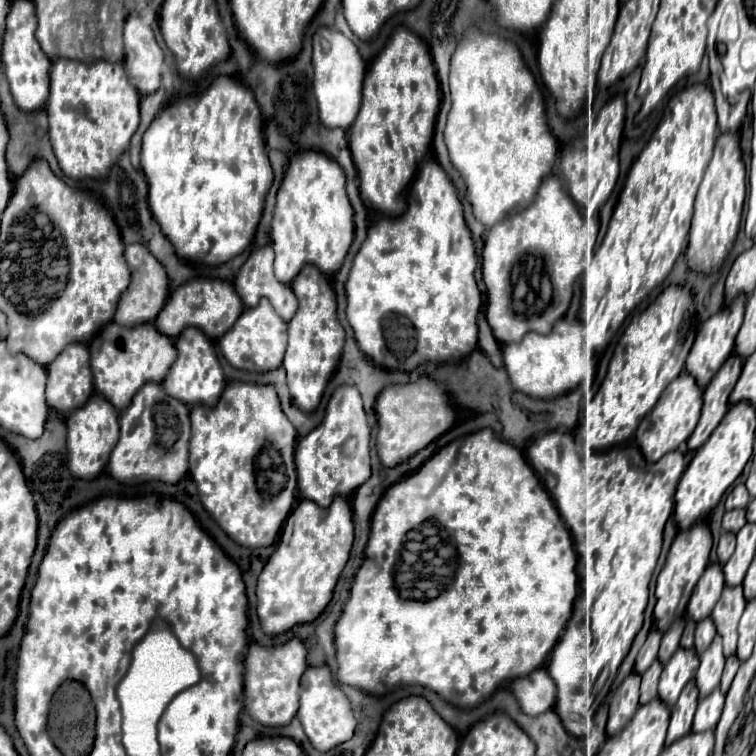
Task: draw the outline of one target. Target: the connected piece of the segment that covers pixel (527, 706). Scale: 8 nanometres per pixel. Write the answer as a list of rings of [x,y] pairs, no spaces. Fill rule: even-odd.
[[[537,668],[535,672],[531,672],[531,676],[521,676],[519,680],[513,680],[511,690],[521,710],[529,716],[551,710],[555,704],[555,682],[545,668]]]

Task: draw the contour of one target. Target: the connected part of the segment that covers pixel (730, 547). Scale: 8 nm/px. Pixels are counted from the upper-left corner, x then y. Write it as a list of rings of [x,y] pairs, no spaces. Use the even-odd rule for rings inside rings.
[[[723,532],[721,538],[719,538],[719,546],[717,546],[719,562],[725,564],[729,560],[729,556],[733,554],[733,550],[735,550],[735,534],[733,532]]]

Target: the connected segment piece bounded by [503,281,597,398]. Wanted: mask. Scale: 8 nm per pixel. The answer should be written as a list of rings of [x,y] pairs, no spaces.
[[[577,281],[573,288],[573,298],[566,317],[559,318],[555,322],[555,328],[551,328],[549,334],[539,332],[527,332],[519,344],[503,344],[503,358],[505,358],[505,370],[509,374],[511,384],[521,390],[527,396],[533,398],[555,398],[561,396],[575,386],[579,386],[585,376],[594,376],[595,352],[585,348],[585,336],[583,326],[577,317],[581,301],[581,285]]]

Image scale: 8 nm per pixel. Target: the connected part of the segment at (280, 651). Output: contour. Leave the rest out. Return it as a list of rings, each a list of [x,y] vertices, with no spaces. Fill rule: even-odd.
[[[299,636],[279,644],[279,646],[261,646],[251,642],[245,656],[245,676],[243,676],[243,694],[245,710],[255,722],[265,726],[285,726],[291,722],[299,710],[299,678],[307,668],[305,662],[307,648]]]

